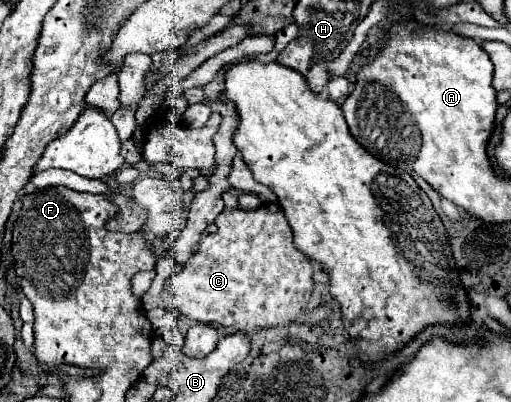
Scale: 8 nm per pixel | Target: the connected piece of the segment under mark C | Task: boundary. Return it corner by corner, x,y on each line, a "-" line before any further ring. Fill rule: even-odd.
264,204
256,210
224,210
216,218
218,230
200,240
188,264
166,282
166,306
204,324
228,326
236,332
254,332
286,324
320,324
332,316
332,308
310,308
312,272
316,262
304,256
292,242
292,230
278,204

